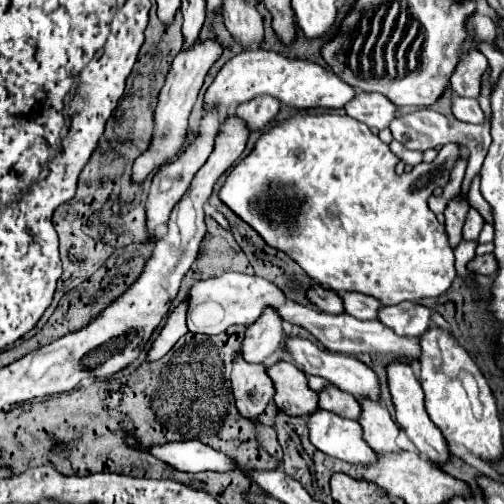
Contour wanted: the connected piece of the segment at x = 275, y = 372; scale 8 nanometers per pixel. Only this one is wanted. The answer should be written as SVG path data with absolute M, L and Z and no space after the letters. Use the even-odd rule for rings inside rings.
M278 362L268 368L276 386L274 402L288 416L310 416L318 410L318 394L308 386L306 374L290 362Z

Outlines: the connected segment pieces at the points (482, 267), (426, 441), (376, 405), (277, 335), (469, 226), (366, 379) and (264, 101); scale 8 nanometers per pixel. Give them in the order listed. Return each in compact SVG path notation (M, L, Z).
M484 254L484 256L472 258L470 268L476 274L496 274L498 272L498 262L496 262L494 254Z
M392 362L388 366L388 386L390 386L390 392L392 392L394 406L396 406L396 420L402 426L402 430L408 434L408 438L414 442L414 446L418 448L418 452L426 454L426 458L430 462L446 464L450 460L448 444L446 444L440 428L436 428L436 424L428 418L428 412L424 408L424 392L422 392L420 382L416 380L412 368L408 364Z
M360 402L362 404L362 418L358 420L366 442L378 452L378 454L390 454L400 452L396 438L400 434L400 428L390 418L388 410L380 402Z
M268 306L262 316L246 330L246 338L242 342L242 354L246 362L264 362L270 354L274 354L284 342L284 320Z
M470 208L468 216L466 216L466 222L464 222L464 238L470 238L470 240L478 240L478 234L484 226L484 218L480 216L480 212L476 208Z
M286 332L286 344L284 348L292 354L294 362L298 362L302 366L302 370L306 374L314 374L314 376L322 376L326 378L330 384L334 384L336 388L352 394L356 400L364 400L364 398L372 398L372 400L380 400L380 382L378 382L378 374L366 366L364 362L360 362L354 356L346 356L346 354L332 354L328 350L318 348L316 344L312 344L310 340L304 338L292 338Z
M256 98L254 102L246 102L236 108L236 116L246 122L248 130L262 130L266 124L270 124L278 114L280 102L274 102L274 98Z

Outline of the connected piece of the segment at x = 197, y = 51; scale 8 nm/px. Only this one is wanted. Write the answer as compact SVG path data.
M198 42L190 50L180 52L174 58L166 82L158 94L158 104L154 108L154 134L150 146L132 164L132 174L130 174L132 184L142 184L154 170L162 168L170 158L174 158L180 152L182 144L186 142L188 116L198 98L198 90L202 88L204 76L208 74L210 66L220 58L220 54L222 54L220 42Z

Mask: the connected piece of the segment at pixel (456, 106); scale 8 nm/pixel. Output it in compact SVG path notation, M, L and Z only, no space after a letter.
M452 96L452 112L458 120L470 122L470 124L484 124L484 120L486 120L480 104L474 98Z

